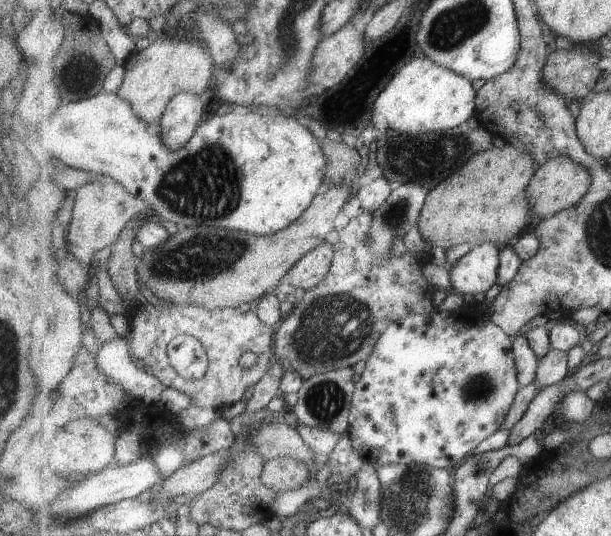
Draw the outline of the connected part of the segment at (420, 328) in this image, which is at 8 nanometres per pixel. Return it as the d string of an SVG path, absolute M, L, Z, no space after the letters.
M465 305L454 311L435 310L431 314L411 313L405 318L393 321L383 331L382 337L379 338L375 345L373 354L367 360L363 373L357 378L347 434L358 456L365 462L371 462L376 466L419 464L432 466L433 468L441 467L455 470L485 438L489 438L495 430L499 430L502 422L506 420L507 413L510 412L510 408L514 404L520 387L514 351L514 338L508 335L506 330L503 330L503 327L495 324L491 320L489 313L479 312L475 309L471 310Z

